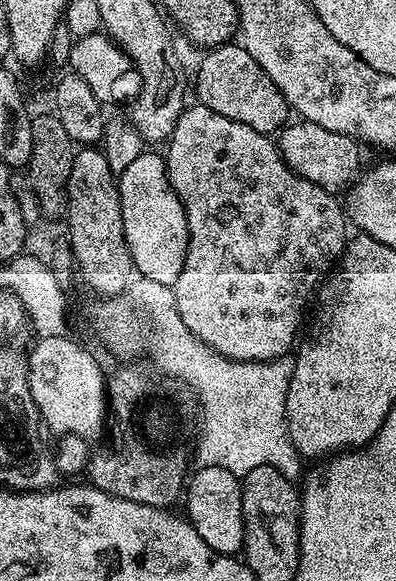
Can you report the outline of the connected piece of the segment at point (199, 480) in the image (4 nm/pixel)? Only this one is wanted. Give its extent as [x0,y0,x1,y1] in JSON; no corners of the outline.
[186,466,244,556]

